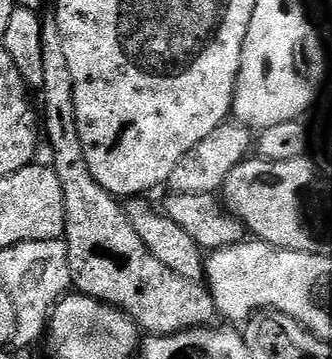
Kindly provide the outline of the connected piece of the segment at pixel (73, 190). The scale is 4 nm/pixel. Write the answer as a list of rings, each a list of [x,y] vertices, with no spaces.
[[[53,19],[42,22],[43,30],[43,117],[41,113],[41,129],[45,141],[51,144],[51,157],[57,179],[61,179],[61,191],[65,195],[65,242],[68,253],[68,267],[71,272],[71,285],[85,297],[95,297],[107,305],[112,305],[122,313],[126,313],[136,322],[140,330],[151,335],[180,333],[183,329],[197,329],[212,324],[217,314],[211,292],[200,282],[185,279],[185,275],[177,275],[177,271],[169,271],[161,259],[153,259],[149,247],[141,243],[141,235],[133,231],[133,223],[129,223],[126,208],[111,196],[105,187],[93,179],[89,171],[89,163],[85,163],[85,151],[81,147],[81,135],[75,122],[73,107],[73,79],[69,75],[69,63],[65,60],[65,51],[61,47],[59,28]]]

